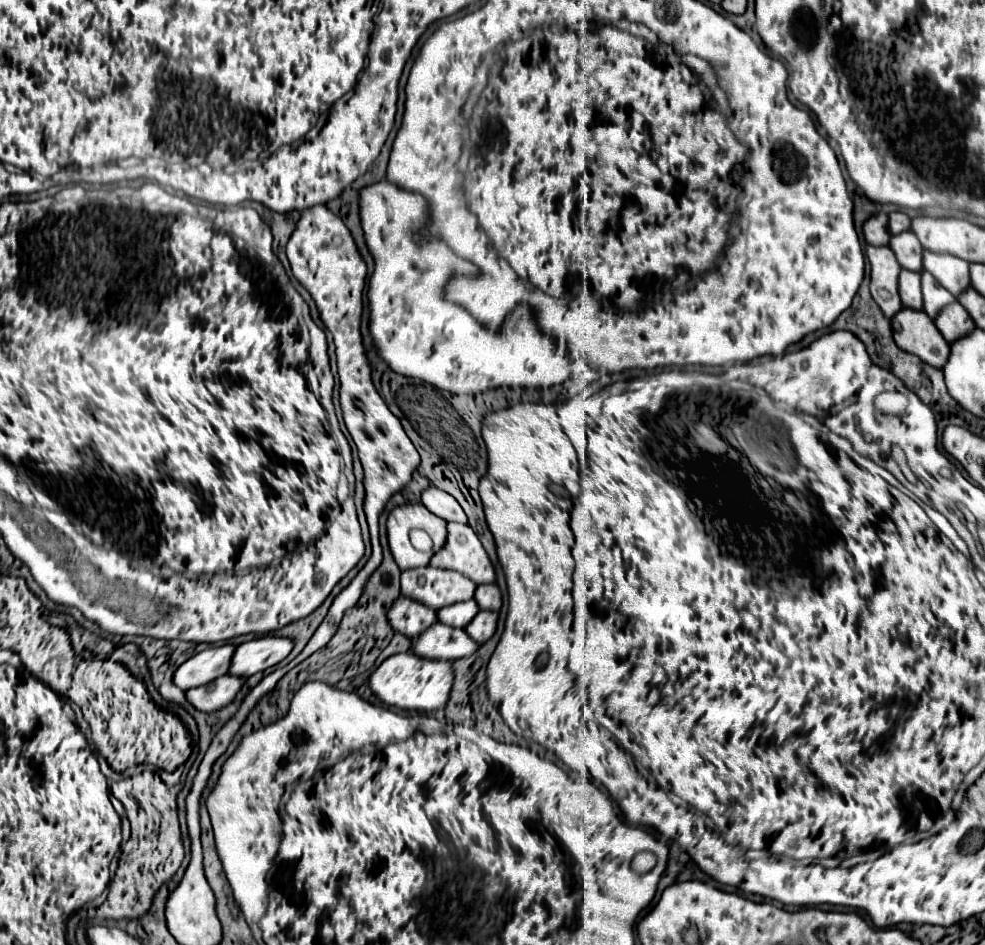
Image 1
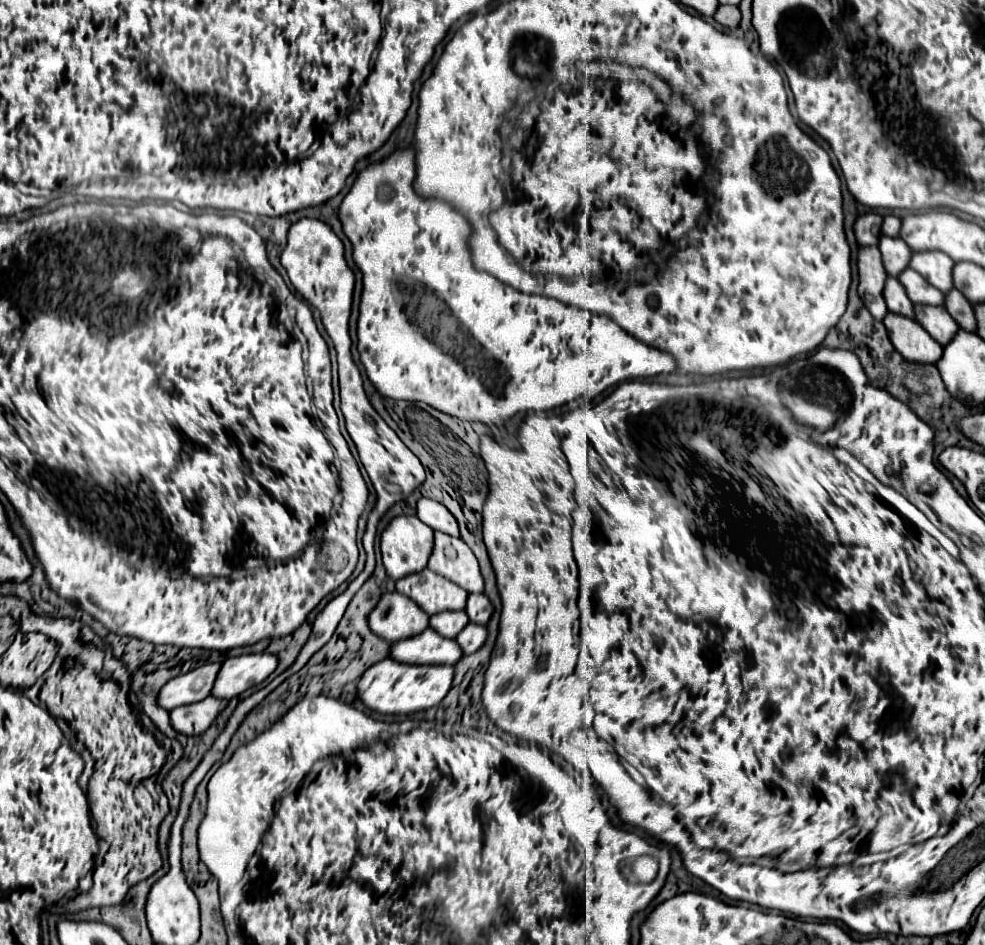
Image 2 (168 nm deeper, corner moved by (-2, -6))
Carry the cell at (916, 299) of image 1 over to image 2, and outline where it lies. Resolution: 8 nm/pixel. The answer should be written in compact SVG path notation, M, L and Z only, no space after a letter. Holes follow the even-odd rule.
M889 276L885 280L885 304L887 304L887 310L893 312L893 314L901 314L901 316L907 316L907 318L913 318L913 302L909 302L903 286L899 284L897 278Z

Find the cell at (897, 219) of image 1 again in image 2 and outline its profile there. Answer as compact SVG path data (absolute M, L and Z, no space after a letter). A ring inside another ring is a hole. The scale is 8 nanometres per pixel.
M889 214L889 216L885 216L885 218L883 218L881 232L883 232L885 236L899 236L899 228L901 228L901 220L899 220L897 216Z

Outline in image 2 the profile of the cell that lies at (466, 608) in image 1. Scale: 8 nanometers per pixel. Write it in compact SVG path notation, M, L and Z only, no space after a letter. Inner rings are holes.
M439 612L437 616L429 618L429 628L445 638L455 638L467 624L469 618L465 616L465 612Z

